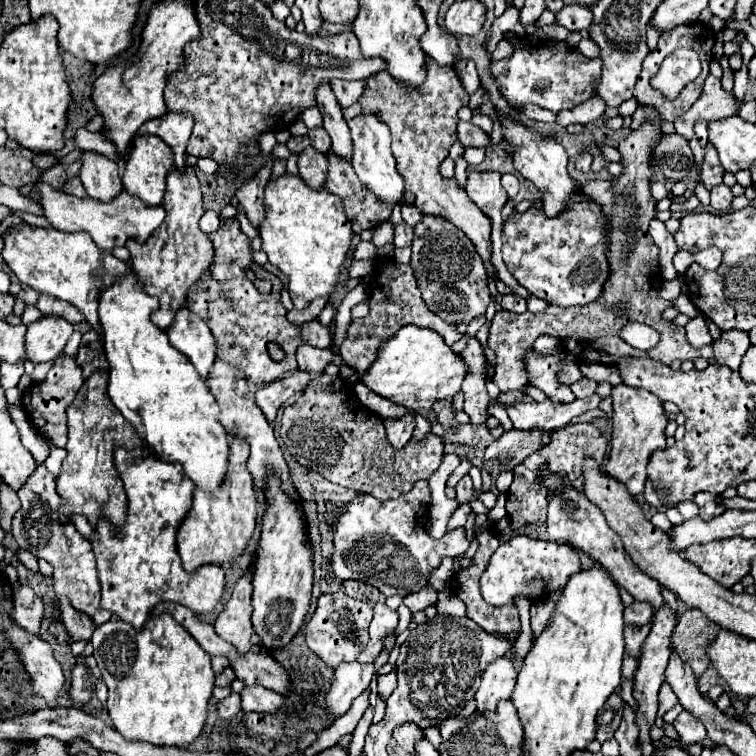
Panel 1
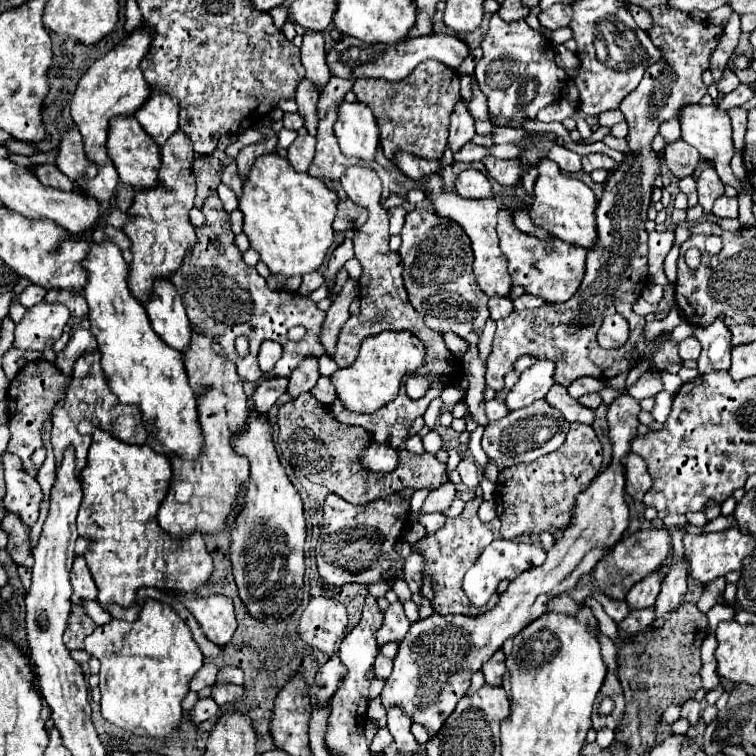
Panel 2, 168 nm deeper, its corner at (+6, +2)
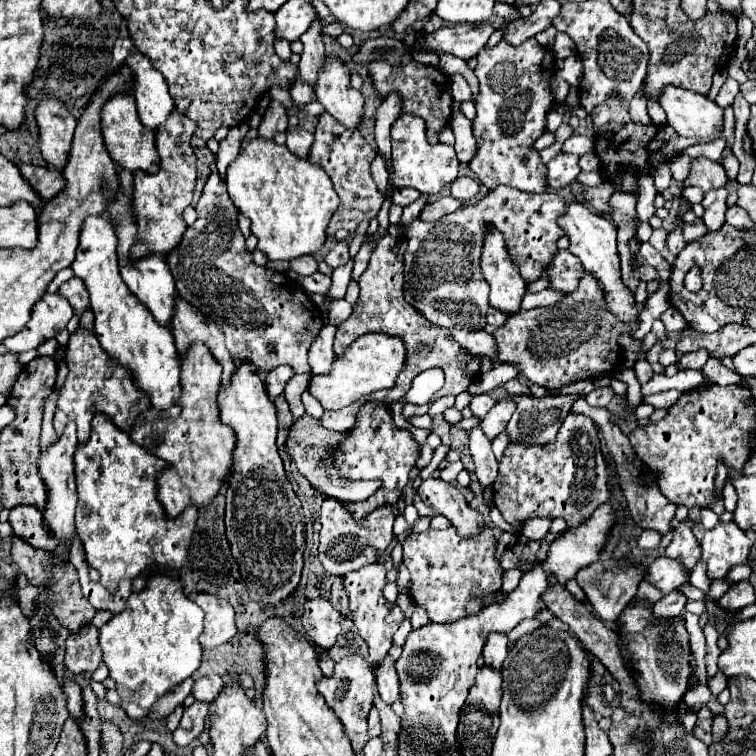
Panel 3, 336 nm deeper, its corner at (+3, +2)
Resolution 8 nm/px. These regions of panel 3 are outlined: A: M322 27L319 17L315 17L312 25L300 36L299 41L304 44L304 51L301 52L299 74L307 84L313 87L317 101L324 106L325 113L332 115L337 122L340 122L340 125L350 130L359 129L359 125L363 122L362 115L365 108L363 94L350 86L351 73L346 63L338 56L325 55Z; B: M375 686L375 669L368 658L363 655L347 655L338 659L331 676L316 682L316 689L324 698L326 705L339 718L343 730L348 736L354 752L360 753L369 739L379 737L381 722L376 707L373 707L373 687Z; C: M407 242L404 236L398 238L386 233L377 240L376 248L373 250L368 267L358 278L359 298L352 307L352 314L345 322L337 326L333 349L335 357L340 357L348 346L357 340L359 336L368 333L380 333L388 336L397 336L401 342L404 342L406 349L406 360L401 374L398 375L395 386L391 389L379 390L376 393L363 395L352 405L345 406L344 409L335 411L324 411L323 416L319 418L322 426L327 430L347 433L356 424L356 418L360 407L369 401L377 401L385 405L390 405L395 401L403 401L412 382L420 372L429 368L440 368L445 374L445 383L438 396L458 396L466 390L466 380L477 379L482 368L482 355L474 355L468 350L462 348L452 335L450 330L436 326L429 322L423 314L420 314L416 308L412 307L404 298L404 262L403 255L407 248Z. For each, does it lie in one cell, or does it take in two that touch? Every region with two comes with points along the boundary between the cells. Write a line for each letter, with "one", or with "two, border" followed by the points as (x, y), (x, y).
A: two, border (325, 55), (324, 65), (315, 78), (314, 87)
B: two, border (372, 706), (366, 719), (367, 735), (369, 738)
C: one

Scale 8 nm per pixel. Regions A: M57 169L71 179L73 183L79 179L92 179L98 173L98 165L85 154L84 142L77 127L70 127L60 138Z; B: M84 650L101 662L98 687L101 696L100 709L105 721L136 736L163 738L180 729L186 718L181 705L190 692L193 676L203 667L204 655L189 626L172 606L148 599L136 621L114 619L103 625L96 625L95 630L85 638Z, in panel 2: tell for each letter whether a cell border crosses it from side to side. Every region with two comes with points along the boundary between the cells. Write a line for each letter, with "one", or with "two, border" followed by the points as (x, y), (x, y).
A: one
B: one

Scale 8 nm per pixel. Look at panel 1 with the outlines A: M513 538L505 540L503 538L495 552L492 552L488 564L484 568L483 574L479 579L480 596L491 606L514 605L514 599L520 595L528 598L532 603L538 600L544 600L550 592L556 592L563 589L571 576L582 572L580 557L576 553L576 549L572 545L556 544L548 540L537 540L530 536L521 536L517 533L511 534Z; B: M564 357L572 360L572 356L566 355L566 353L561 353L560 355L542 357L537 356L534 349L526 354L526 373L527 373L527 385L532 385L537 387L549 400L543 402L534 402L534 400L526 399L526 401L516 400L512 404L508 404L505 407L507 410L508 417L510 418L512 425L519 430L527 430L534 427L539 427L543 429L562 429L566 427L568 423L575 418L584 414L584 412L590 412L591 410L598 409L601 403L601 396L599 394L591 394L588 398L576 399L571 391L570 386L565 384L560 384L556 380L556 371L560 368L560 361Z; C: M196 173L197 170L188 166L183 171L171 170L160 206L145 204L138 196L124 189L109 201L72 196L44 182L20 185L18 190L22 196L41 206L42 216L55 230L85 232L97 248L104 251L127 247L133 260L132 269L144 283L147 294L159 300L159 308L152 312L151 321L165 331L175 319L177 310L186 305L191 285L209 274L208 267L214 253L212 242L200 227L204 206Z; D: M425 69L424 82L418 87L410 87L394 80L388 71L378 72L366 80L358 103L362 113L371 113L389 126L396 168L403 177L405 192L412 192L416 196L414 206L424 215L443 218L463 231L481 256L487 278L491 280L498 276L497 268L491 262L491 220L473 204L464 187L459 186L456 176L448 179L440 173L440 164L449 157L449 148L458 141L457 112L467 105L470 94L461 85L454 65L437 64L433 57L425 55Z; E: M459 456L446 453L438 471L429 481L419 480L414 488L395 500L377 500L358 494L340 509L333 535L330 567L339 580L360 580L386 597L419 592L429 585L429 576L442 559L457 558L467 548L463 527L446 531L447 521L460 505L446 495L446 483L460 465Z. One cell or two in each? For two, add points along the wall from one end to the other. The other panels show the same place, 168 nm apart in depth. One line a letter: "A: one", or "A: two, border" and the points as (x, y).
A: one
B: two, border (549, 399), (555, 403), (568, 403), (576, 399)
C: two, border (162, 205), (165, 211), (162, 222), (145, 239), (130, 238), (124, 244), (125, 246)
D: one
E: two, border (428, 481), (431, 499), (427, 513), (427, 532), (431, 536), (438, 538), (446, 531)

